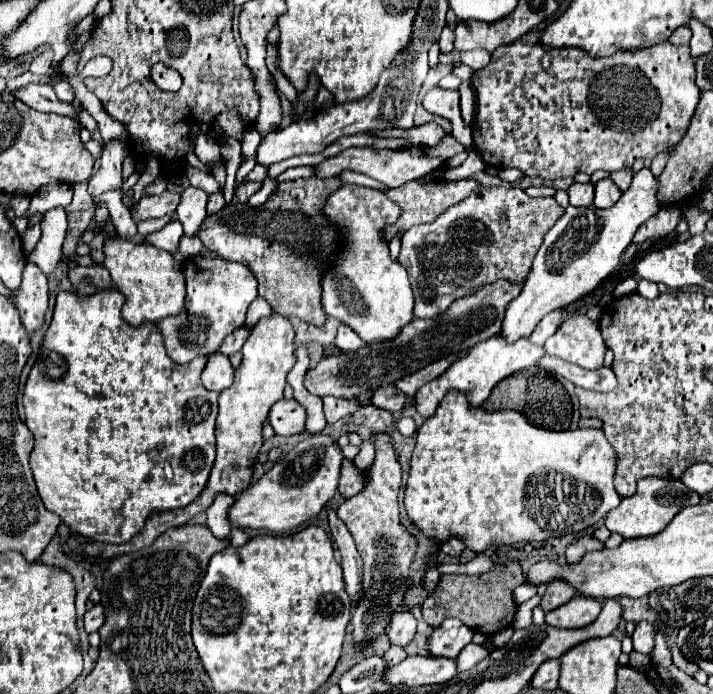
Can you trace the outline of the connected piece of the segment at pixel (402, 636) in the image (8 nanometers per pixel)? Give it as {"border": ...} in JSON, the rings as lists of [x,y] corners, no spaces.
{"border":[[[404,610],[394,612],[388,624],[390,642],[398,646],[406,646],[414,638],[414,634],[416,634],[416,618],[412,616],[412,612],[404,612]]]}

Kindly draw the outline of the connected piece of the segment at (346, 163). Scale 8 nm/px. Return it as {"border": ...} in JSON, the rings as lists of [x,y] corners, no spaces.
{"border":[[[448,134],[444,138],[444,142],[438,144],[438,146],[408,146],[404,150],[380,150],[380,148],[374,150],[374,148],[368,148],[368,146],[366,148],[346,148],[338,156],[332,156],[332,158],[324,160],[322,164],[318,164],[316,176],[330,178],[330,176],[340,174],[342,170],[352,170],[352,172],[368,174],[370,178],[386,184],[388,188],[396,188],[396,186],[402,186],[410,180],[418,180],[418,178],[430,174],[440,164],[450,160],[454,154],[465,151],[465,147],[452,134]]]}

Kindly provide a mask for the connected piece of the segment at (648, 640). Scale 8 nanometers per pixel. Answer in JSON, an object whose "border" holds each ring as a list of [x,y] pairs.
{"border":[[[646,620],[636,624],[636,630],[632,634],[632,642],[634,642],[636,652],[650,654],[654,648],[654,624],[650,624]]]}

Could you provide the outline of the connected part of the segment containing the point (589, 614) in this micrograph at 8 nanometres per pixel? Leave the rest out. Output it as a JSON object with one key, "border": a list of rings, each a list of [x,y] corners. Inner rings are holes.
{"border":[[[574,596],[564,606],[546,614],[546,624],[556,628],[584,628],[592,624],[602,610],[602,604],[594,598]]]}

